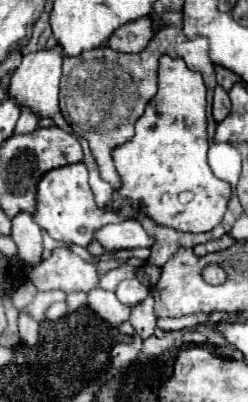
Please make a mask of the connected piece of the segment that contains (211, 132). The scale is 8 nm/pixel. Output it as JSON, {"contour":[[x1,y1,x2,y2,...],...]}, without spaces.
{"contour":[[161,28,149,46,139,54,123,54,111,50,109,46,83,50,79,56,67,56,63,60,63,78,61,78,61,112,65,120,71,124,75,134,83,136,89,146,91,154,99,166,101,178,107,180,113,188,119,188,119,174,113,166,111,150,127,140,133,138,133,124,143,114,147,102,157,92,157,66,159,56,169,54,173,58,183,58,191,70,203,74,207,87,207,132,209,144,213,143,217,123,212,117,213,92,217,85,213,62,209,58,209,46,205,36,187,38,181,28]]}

